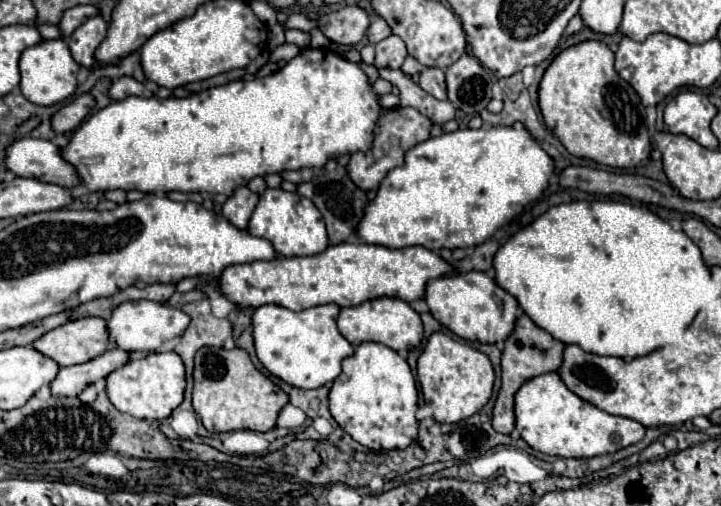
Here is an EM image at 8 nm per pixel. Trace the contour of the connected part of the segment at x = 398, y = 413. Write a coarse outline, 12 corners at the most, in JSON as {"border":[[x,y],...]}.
{"border":[[383,343],[343,361],[329,411],[357,443],[417,439],[417,385]]}

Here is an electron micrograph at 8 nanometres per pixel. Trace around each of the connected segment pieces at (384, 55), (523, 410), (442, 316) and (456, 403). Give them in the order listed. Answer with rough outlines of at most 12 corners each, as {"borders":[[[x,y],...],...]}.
{"borders":[[[397,35],[375,45],[375,67],[399,69],[407,57]],[[559,377],[527,381],[517,431],[545,455],[591,459],[645,427],[577,397]],[[481,271],[429,281],[431,315],[465,341],[505,341],[517,299]],[[441,331],[417,361],[423,399],[457,423],[491,399],[487,355]]]}

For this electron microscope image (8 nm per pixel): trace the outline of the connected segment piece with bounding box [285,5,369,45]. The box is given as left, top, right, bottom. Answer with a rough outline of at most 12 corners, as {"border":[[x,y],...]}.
{"border":[[359,5],[317,19],[291,13],[285,29],[321,29],[329,41],[357,45],[369,27]]}

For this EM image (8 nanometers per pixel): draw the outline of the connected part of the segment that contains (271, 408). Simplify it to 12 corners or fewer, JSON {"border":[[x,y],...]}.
{"border":[[205,347],[193,407],[211,433],[271,431],[289,403],[245,349]]}

